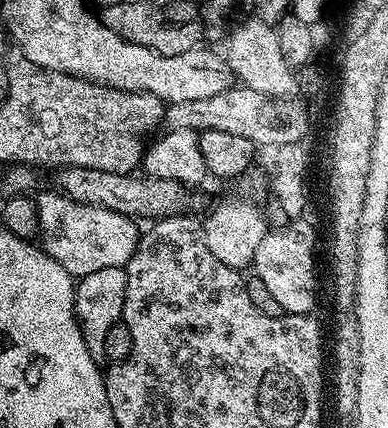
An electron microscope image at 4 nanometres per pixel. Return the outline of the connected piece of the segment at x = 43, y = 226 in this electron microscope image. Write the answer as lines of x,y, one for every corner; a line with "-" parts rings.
61,192
44,198
38,198
36,205
38,207
38,234
41,249
45,250
50,259
56,260
59,270
66,271
69,277
77,280
88,276
92,272
100,272
100,268
125,267
134,255
134,249
138,246
140,230
134,227
135,219
128,214
121,214
108,208
99,206
79,206
71,198
66,197

